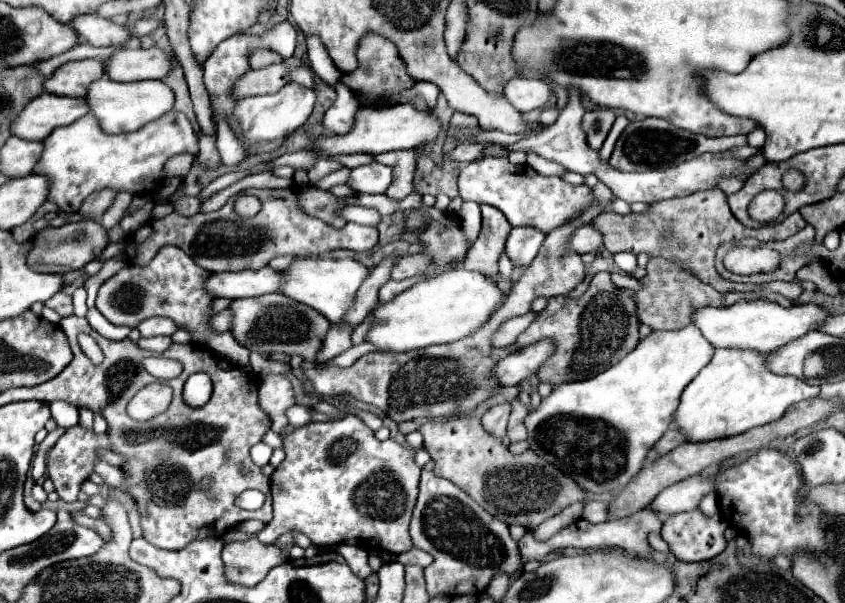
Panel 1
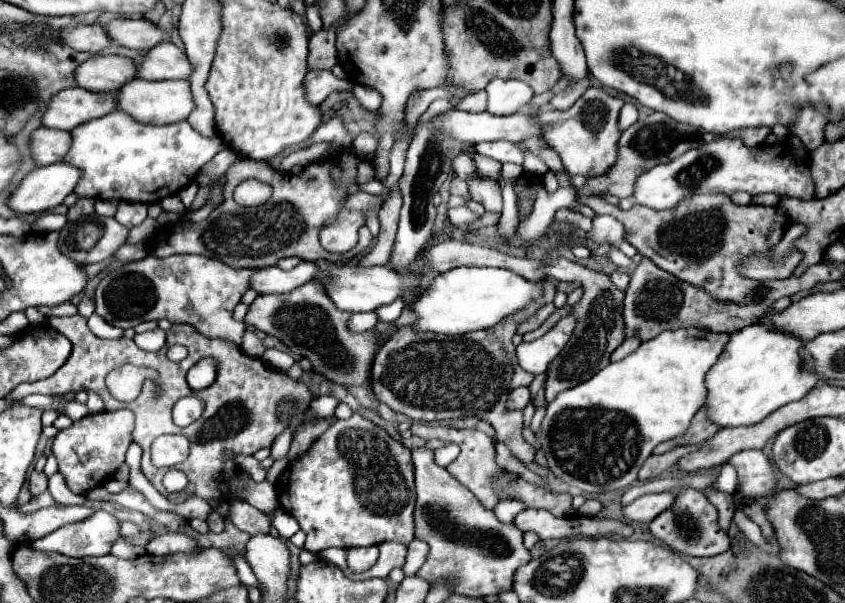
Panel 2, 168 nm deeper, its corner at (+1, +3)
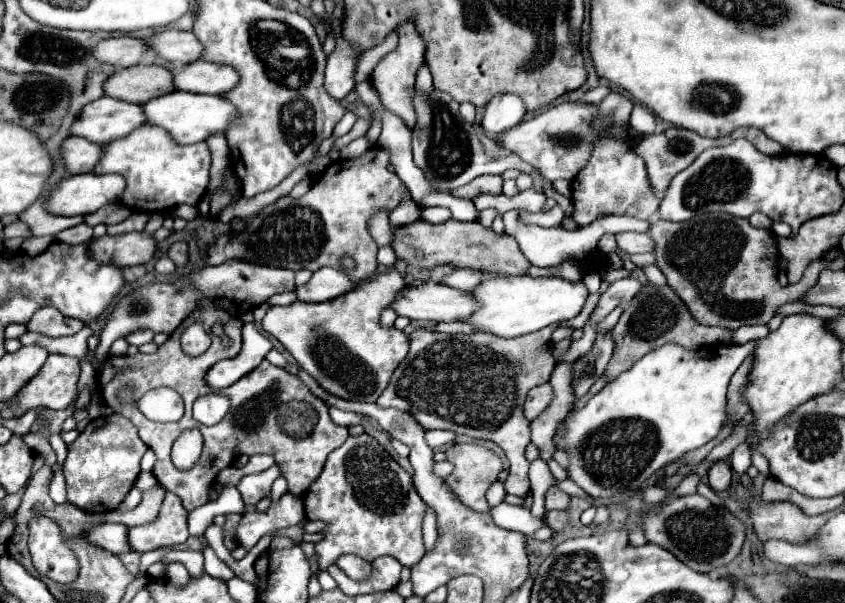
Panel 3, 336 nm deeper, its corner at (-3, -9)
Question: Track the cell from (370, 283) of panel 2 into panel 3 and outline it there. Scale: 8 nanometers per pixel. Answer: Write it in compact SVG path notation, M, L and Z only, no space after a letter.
M427 280L419 288L401 290L391 306L399 316L431 322L457 322L479 310L473 292L437 284L433 280Z

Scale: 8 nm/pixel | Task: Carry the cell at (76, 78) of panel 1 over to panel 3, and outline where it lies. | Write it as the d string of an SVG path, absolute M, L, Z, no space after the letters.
M137 64L131 68L119 70L105 84L107 96L113 94L119 100L133 98L129 100L133 104L145 104L147 100L153 100L173 90L175 90L173 72L155 64L149 64L149 66Z

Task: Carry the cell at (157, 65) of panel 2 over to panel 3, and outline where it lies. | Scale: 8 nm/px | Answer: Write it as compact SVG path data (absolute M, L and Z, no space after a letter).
M197 60L175 74L175 88L199 94L223 94L239 82L239 74L225 64Z

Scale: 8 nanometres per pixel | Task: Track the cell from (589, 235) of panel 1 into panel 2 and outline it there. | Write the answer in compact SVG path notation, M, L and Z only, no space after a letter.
M595 216L593 218L593 226L589 230L589 240L595 246L601 244L611 244L611 246L619 246L625 240L625 230L623 224L619 224L615 218L611 216Z

